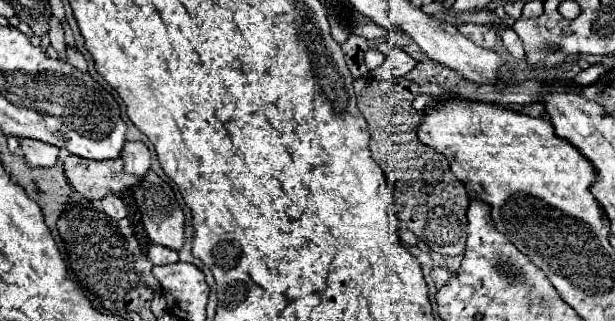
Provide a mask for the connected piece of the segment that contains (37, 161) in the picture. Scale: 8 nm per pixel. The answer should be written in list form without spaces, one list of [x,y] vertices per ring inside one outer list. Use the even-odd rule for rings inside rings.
[[[21,138],[19,142],[21,142],[21,152],[23,152],[27,166],[31,166],[31,168],[55,166],[57,156],[59,156],[59,148],[55,148],[51,144],[43,144],[39,140],[29,140],[29,138]]]

